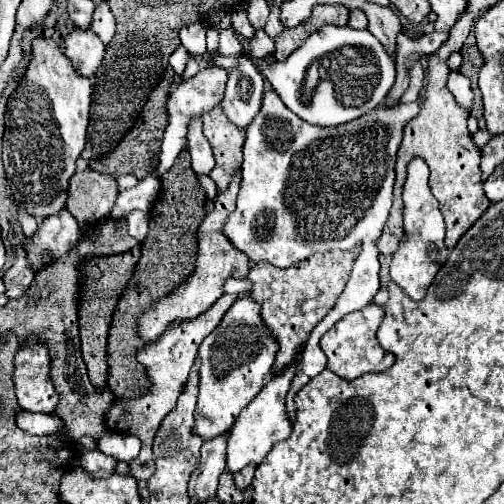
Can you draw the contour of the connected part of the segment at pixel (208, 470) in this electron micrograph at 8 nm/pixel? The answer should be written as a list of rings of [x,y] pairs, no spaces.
[[[223,433],[223,435],[217,435],[215,439],[209,439],[203,443],[199,465],[193,471],[191,481],[189,481],[191,503],[209,501],[209,499],[217,497],[215,495],[217,493],[217,481],[227,467],[227,463],[225,463],[227,439],[229,439],[229,433]]]

